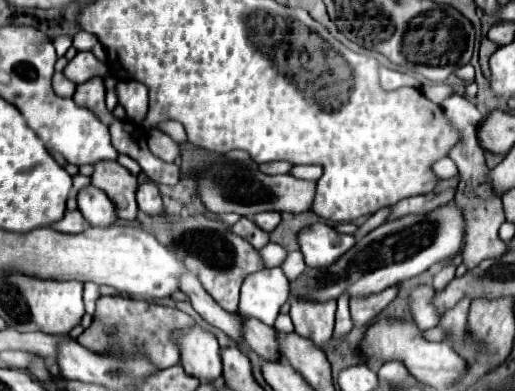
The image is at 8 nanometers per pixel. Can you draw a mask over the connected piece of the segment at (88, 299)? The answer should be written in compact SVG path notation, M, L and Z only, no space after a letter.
M92 282L84 284L83 302L86 313L93 315L96 309L96 301L100 297L98 286Z

